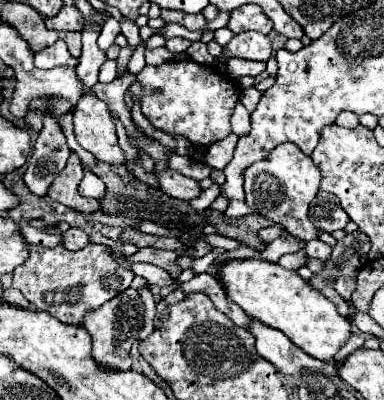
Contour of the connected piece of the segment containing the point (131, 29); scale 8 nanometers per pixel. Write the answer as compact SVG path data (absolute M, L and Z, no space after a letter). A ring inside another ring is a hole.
M122 17L122 21L120 21L120 29L122 29L122 33L126 35L128 43L132 45L132 49L136 49L136 45L140 43L140 33L138 33L138 25L136 25L134 21L130 21L128 17Z

